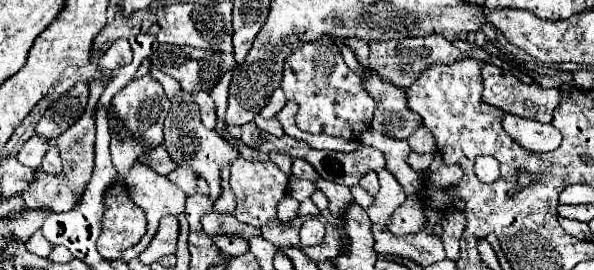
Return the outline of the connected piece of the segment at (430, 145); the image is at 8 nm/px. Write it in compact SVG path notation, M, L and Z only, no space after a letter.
M421 125L407 141L411 145L411 151L415 151L415 153L433 153L433 151L437 151L435 137L425 125Z

